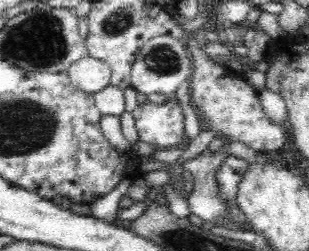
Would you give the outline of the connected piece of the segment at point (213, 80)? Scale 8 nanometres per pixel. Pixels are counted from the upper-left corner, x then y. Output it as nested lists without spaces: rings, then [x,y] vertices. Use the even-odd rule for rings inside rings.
[[[194,36],[187,38],[188,43],[185,44],[185,47],[192,61],[190,103],[203,113],[209,127],[223,133],[223,137],[229,141],[245,143],[247,147],[251,147],[257,153],[281,149],[285,143],[283,129],[279,125],[269,123],[263,117],[263,111],[261,111],[261,105],[259,105],[259,99],[257,99],[253,87],[249,87],[241,79],[241,73],[231,72],[229,69],[219,67],[213,61],[209,61]]]

